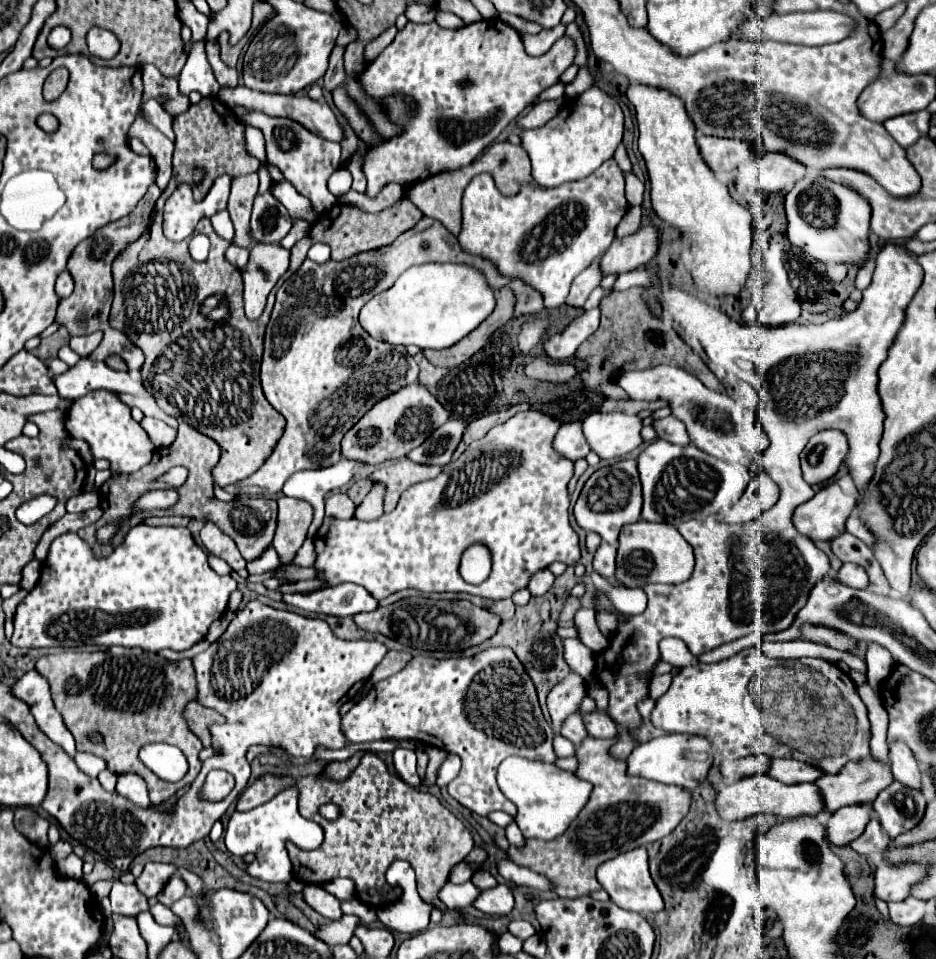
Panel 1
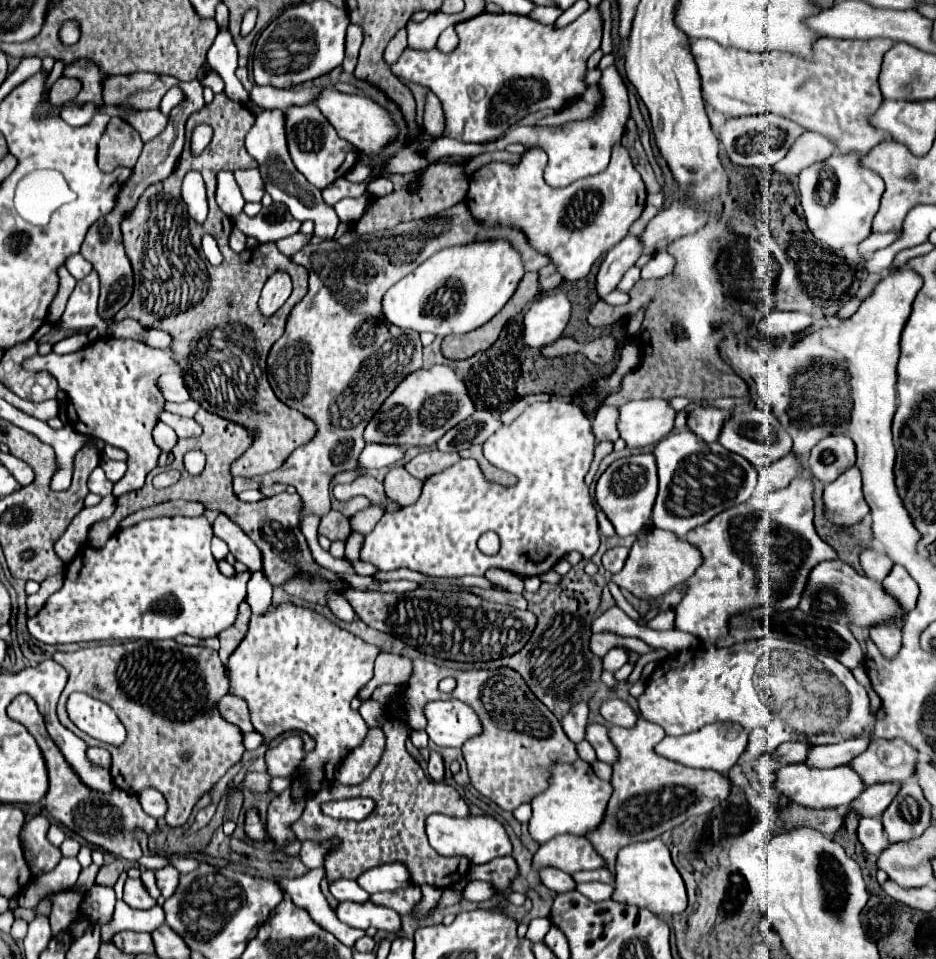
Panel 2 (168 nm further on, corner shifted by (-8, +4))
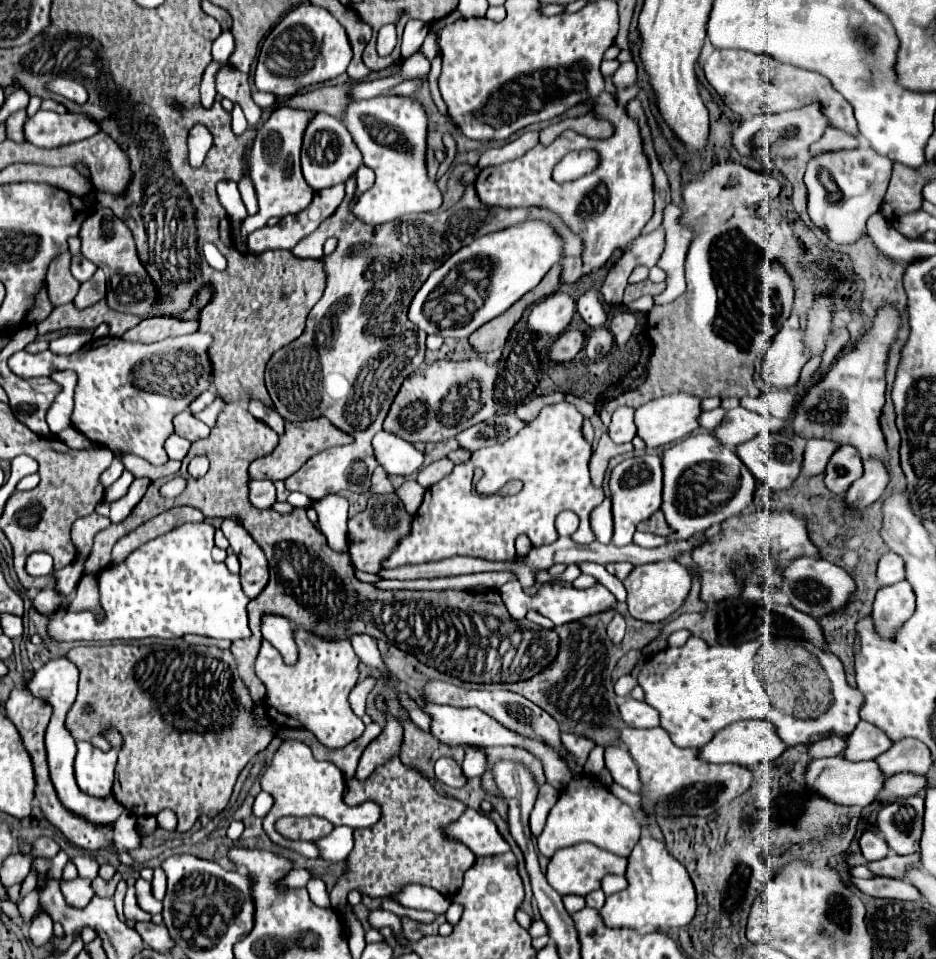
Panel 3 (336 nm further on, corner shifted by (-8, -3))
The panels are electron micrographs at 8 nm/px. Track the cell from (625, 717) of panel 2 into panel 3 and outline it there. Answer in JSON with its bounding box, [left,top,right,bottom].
[620,698,658,728]

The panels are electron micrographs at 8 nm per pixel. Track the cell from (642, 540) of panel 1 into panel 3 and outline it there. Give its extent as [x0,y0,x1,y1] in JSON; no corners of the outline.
[624,560,690,622]

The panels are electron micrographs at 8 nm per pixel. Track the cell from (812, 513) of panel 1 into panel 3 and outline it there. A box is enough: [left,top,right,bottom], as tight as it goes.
[844,460,888,508]

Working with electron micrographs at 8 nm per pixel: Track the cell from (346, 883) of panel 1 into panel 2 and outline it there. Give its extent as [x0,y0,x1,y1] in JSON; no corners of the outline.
[358,861,412,895]

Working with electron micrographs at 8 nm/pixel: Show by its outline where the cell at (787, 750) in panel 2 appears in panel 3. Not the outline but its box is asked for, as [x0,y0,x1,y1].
[808,738,844,760]

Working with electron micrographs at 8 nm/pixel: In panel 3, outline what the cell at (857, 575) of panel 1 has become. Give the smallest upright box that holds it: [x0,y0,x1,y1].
[876,552,904,586]

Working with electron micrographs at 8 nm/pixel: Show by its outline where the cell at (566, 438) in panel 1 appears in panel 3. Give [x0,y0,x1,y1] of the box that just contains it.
[608,406,636,444]

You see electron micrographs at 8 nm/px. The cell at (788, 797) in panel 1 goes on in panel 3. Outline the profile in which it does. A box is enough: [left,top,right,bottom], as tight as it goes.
[804,756,884,806]

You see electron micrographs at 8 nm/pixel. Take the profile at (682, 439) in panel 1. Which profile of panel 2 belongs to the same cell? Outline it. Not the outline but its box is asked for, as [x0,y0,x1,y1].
[688,407,732,443]

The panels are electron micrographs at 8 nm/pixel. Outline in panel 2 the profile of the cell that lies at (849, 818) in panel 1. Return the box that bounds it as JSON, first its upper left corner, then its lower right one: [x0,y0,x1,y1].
[856,783,902,817]

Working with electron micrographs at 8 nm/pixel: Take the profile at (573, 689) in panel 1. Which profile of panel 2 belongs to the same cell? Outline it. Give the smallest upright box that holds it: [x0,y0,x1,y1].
[562,703,588,743]

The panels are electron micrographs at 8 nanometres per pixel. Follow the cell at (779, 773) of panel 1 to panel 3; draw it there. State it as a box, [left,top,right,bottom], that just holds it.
[842,720,892,762]

